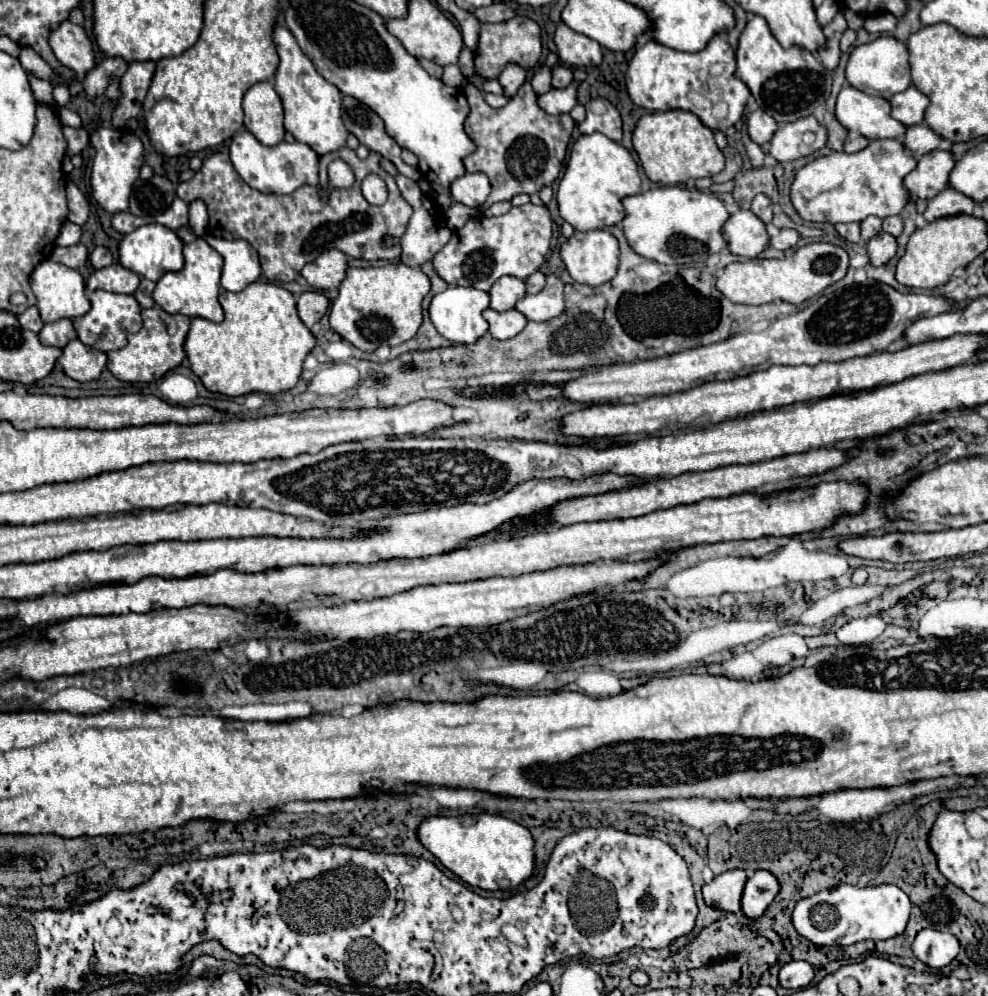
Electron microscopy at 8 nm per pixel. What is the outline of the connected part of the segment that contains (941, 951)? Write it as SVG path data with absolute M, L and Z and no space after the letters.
M923 929L917 933L915 941L911 943L911 949L921 963L939 969L955 959L955 955L959 953L959 941L951 937L951 933Z

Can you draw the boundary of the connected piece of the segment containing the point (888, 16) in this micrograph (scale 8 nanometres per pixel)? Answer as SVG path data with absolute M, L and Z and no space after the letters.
M883 13L865 19L865 29L869 33L891 33L897 27L897 17L893 13Z

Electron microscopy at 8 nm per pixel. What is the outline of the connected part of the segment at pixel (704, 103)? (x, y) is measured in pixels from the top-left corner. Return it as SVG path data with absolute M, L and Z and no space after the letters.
M725 33L713 35L707 47L697 53L675 51L649 39L631 57L625 83L635 105L649 111L691 111L711 131L725 131L735 125L743 117L749 99L747 85L735 77L735 51L727 43Z

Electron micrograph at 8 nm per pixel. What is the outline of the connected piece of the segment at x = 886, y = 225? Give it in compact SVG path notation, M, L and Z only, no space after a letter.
M893 215L893 217L885 217L883 219L883 231L893 235L893 237L899 237L899 233L903 231L903 219L899 215Z

